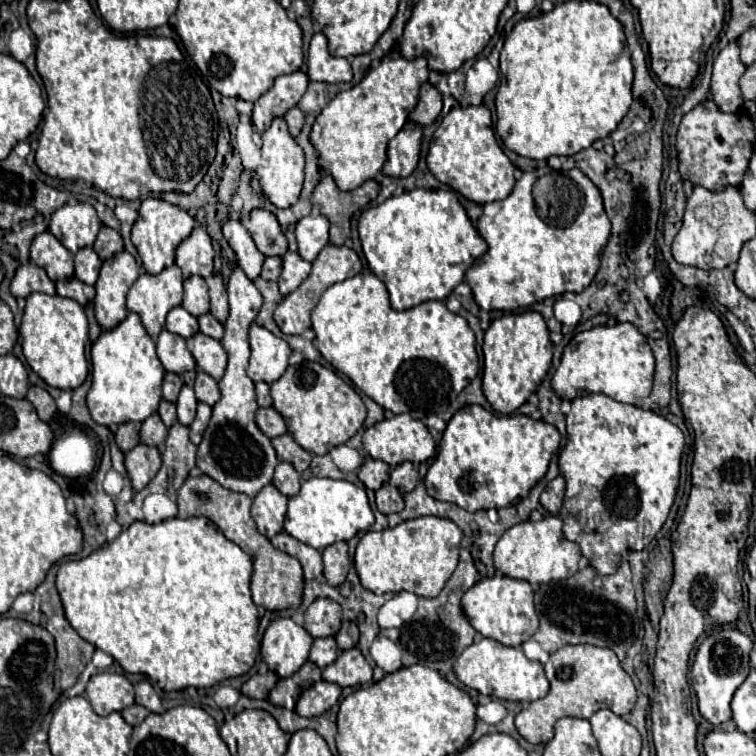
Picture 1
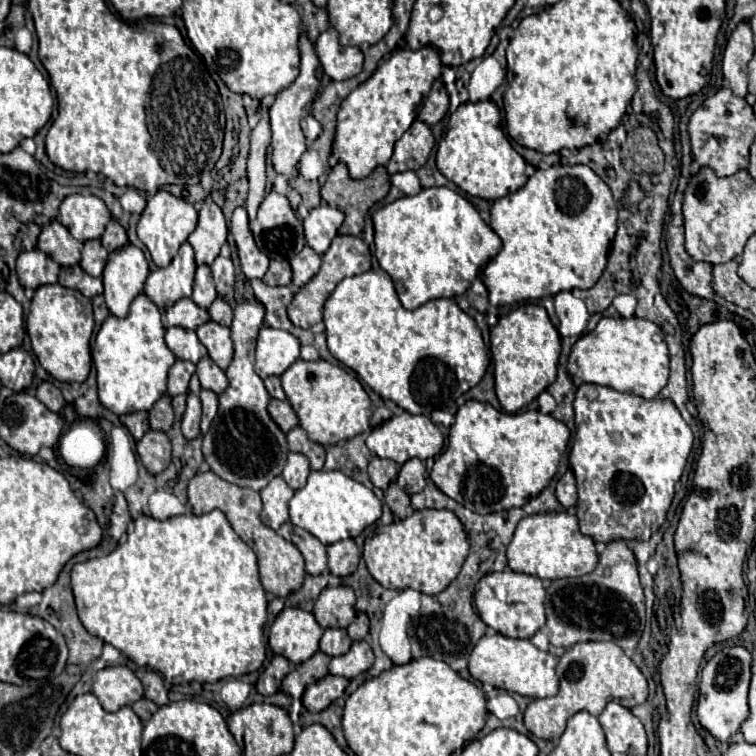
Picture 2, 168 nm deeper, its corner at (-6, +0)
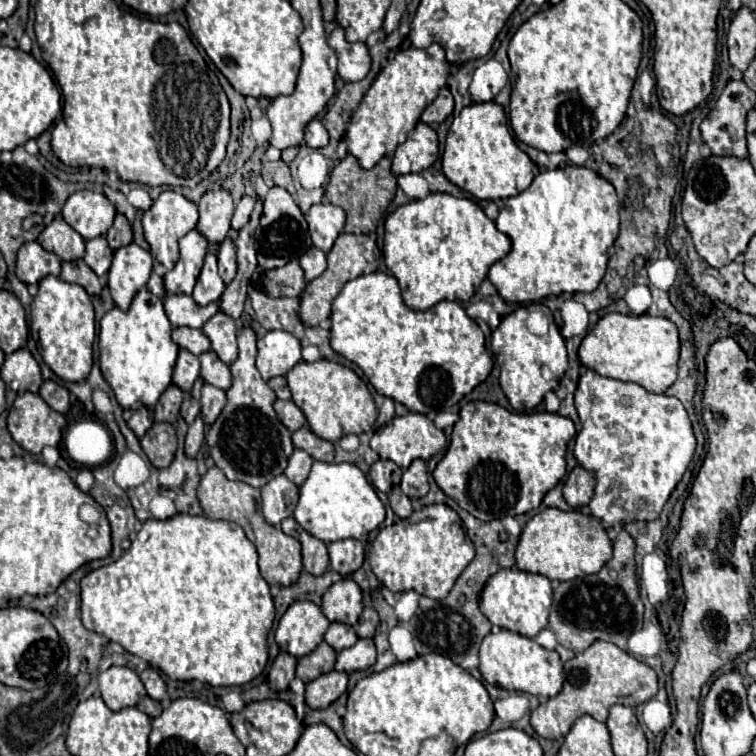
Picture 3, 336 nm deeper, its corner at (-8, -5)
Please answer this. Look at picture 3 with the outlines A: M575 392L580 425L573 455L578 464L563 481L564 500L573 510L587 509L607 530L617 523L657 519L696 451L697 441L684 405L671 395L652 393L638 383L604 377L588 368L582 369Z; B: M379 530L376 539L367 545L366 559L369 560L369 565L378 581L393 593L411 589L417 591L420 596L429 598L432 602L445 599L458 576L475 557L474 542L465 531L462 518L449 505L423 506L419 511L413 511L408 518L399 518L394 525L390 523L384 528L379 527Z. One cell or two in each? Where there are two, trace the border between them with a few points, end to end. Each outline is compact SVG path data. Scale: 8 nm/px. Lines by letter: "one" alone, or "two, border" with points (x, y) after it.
A: two, border (577, 465), (579, 464), (587, 468), (595, 478), (593, 495), (585, 506), (586, 508)
B: one

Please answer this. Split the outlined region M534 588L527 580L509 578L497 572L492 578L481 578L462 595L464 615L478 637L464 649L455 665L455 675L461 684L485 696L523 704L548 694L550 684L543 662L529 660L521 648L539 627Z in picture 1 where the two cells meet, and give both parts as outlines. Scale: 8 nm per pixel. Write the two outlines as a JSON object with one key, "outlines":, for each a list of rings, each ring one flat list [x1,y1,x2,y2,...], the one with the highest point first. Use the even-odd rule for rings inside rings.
{"outlines":[[[497,572,492,578,481,578,468,588,462,595,461,607,478,636,492,638,506,646,521,647,539,627,534,588,527,580,509,578]],[[481,636,460,654,455,665,455,675,461,684,480,694,523,704,544,698,550,689,543,662,526,658,521,647,506,646]]]}

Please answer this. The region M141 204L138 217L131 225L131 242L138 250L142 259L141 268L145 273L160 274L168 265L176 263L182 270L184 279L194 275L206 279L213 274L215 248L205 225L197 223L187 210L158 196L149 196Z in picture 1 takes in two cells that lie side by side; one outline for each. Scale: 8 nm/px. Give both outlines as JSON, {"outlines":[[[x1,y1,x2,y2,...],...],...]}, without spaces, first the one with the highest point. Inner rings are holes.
{"outlines":[[[149,196,142,200,138,217,131,225,131,242,134,243,142,262,142,270,148,274,160,274,168,265,175,264,175,253,179,244,186,240,197,226,195,217,175,204]],[[197,223,192,233,176,249,175,263,182,270,184,279,190,276,208,278,213,274,215,248,206,226]]]}

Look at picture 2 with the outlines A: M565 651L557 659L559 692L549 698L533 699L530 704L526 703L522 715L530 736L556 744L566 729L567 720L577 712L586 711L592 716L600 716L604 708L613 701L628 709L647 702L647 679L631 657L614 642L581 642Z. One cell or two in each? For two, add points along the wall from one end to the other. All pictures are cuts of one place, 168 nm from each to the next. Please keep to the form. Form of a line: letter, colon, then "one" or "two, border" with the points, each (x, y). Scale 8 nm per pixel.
A: one

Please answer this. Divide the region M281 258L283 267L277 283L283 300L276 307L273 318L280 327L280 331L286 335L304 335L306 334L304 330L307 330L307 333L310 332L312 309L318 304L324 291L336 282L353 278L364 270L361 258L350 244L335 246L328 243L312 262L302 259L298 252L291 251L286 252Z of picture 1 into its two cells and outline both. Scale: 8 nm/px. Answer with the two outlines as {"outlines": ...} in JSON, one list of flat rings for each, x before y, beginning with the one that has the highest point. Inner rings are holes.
{"outlines":[[[332,243,326,244,316,260,311,262,311,271,308,278,294,292,283,297,282,302,276,307,273,318,277,326,280,327,280,331,286,335,304,335,306,334,304,330,307,330,307,333,310,332,312,309,318,304,324,291,336,282,353,278,353,276,357,276,363,271,363,263,360,259,350,244,343,246,335,246]],[[286,252,281,256,283,261,282,273,278,277,279,292,283,297,294,292,311,271,311,262,302,259,298,252]]]}

